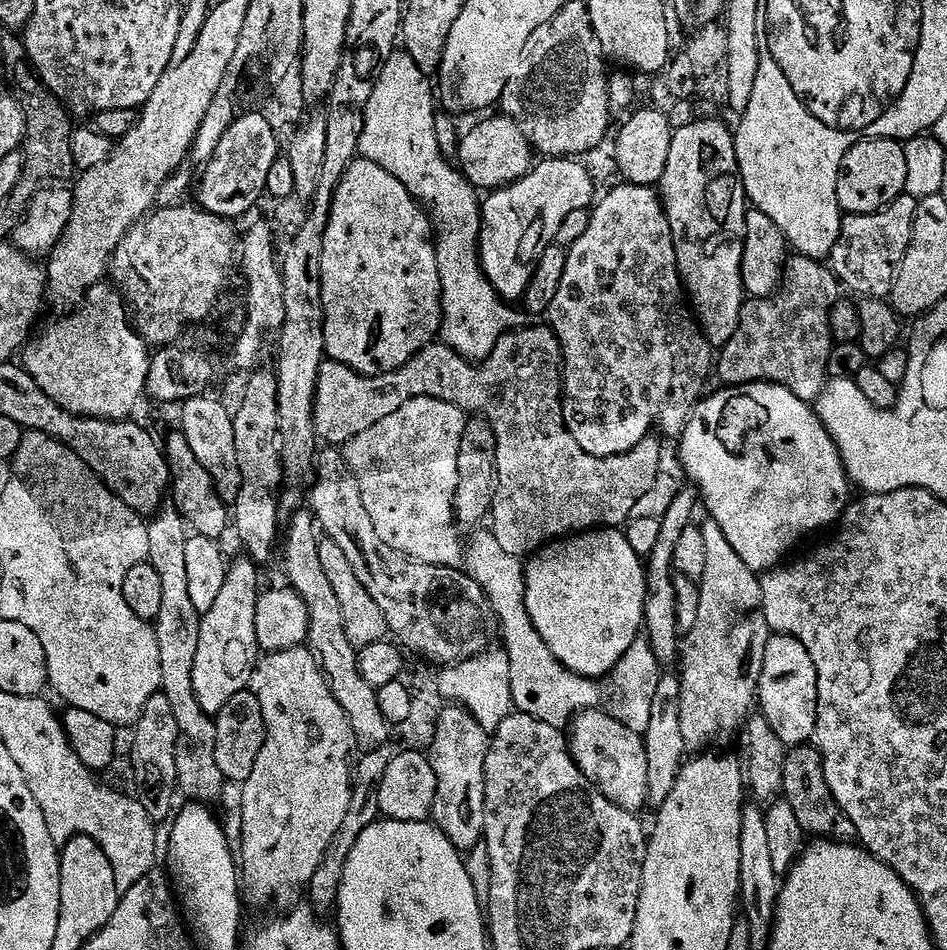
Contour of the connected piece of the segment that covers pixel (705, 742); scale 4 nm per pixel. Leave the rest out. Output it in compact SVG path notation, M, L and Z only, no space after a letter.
M711 518L702 524L702 539L706 542L706 574L698 582L701 602L698 605L698 622L683 637L682 655L678 660L680 677L680 713L682 714L682 738L685 749L708 750L719 740L728 740L741 731L760 691L762 662L766 658L766 642L770 629L762 610L760 576L738 558L734 546L730 546L722 526Z

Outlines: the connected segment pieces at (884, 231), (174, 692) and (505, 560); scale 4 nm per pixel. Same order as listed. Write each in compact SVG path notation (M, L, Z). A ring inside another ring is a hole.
M899 196L889 208L865 216L844 216L844 225L830 257L830 267L836 279L860 298L891 297L896 275L900 273L906 250L912 241L916 221L917 199Z
M165 506L147 521L150 534L150 554L147 563L158 570L162 582L162 610L154 622L158 638L158 658L162 658L161 689L166 698L170 698L170 707L174 709L174 718L178 721L178 746L176 747L176 765L179 791L188 795L187 799L205 806L211 805L223 794L226 781L218 770L215 750L215 719L203 712L199 706L193 683L194 657L197 655L200 620L202 614L194 610L190 598L190 578L186 575L186 542L190 529L184 523L175 506Z
M495 538L488 540L488 576L479 577L480 585L492 602L496 612L498 632L504 636L502 649L509 656L510 692L513 695L515 711L530 714L538 722L546 722L561 730L567 729L582 712L599 709L602 704L602 688L595 679L574 674L542 642L542 634L530 622L526 610L525 561L518 556L506 554Z

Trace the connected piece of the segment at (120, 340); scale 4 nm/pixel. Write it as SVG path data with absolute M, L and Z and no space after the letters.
M111 283L95 284L75 309L73 316L64 316L52 324L40 337L27 345L22 364L35 382L58 404L75 416L94 419L127 421L145 395L150 359L149 345L145 344L130 319L130 309L123 296Z

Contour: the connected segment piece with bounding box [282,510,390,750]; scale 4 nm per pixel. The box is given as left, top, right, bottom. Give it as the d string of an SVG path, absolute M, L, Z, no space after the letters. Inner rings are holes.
M299 510L291 515L287 524L288 538L286 540L284 538L282 542L284 572L288 575L287 583L300 595L302 602L308 604L310 630L306 641L307 647L315 652L334 698L338 698L342 710L346 710L346 718L350 718L350 726L354 730L357 745L364 750L385 747L389 743L390 725L386 718L382 718L382 700L377 689L372 688L370 682L366 682L366 678L362 678L359 651L352 645L350 638L346 638L342 605L339 604L334 590L330 587L330 581L322 570L322 558L318 558L321 542L318 521L311 511Z

